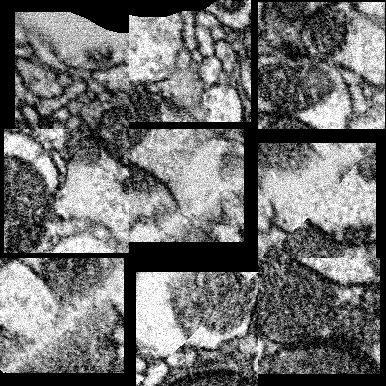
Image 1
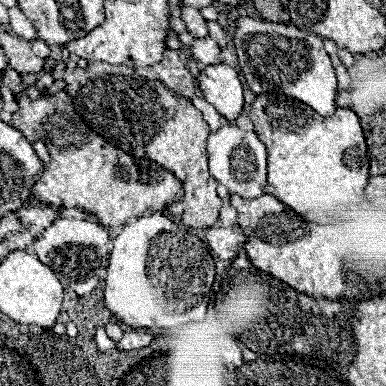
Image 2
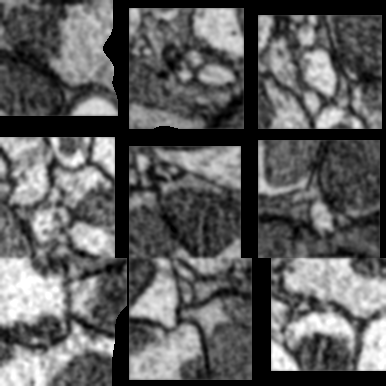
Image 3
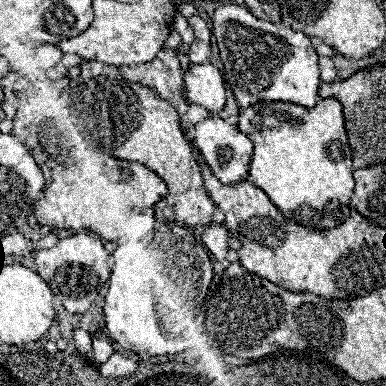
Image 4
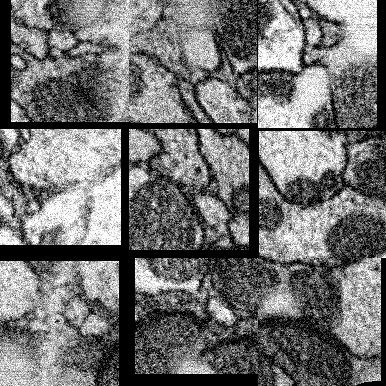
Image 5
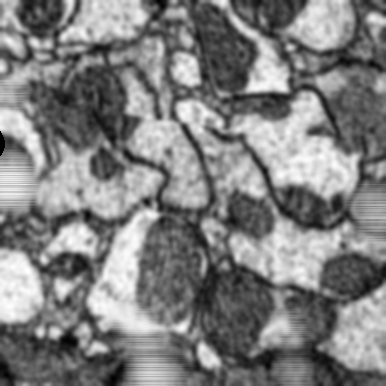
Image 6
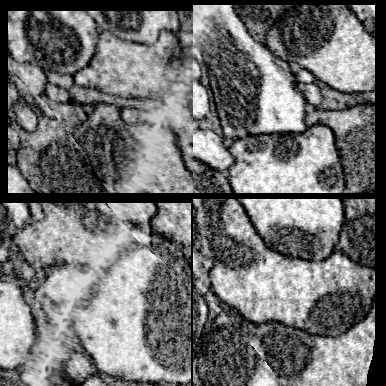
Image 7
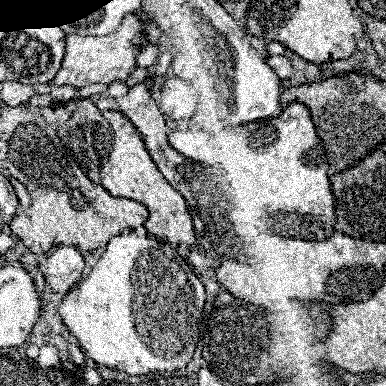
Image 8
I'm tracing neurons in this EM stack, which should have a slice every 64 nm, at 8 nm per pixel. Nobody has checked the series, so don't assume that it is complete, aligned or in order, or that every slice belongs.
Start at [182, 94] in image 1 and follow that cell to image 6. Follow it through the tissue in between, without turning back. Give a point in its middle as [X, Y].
[339, 265]

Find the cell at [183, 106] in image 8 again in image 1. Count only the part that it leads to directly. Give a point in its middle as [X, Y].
[223, 109]

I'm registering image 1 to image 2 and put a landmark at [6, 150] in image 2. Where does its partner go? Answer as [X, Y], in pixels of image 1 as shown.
[24, 162]

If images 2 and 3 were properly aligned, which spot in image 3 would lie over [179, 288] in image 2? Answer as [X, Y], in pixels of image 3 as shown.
[295, 151]

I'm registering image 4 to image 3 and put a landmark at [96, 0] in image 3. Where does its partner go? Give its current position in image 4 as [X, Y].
[383, 289]

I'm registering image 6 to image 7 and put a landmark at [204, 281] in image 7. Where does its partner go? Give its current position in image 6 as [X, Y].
[217, 250]

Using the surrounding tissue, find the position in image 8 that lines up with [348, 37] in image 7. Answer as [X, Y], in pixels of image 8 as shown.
[316, 0]

